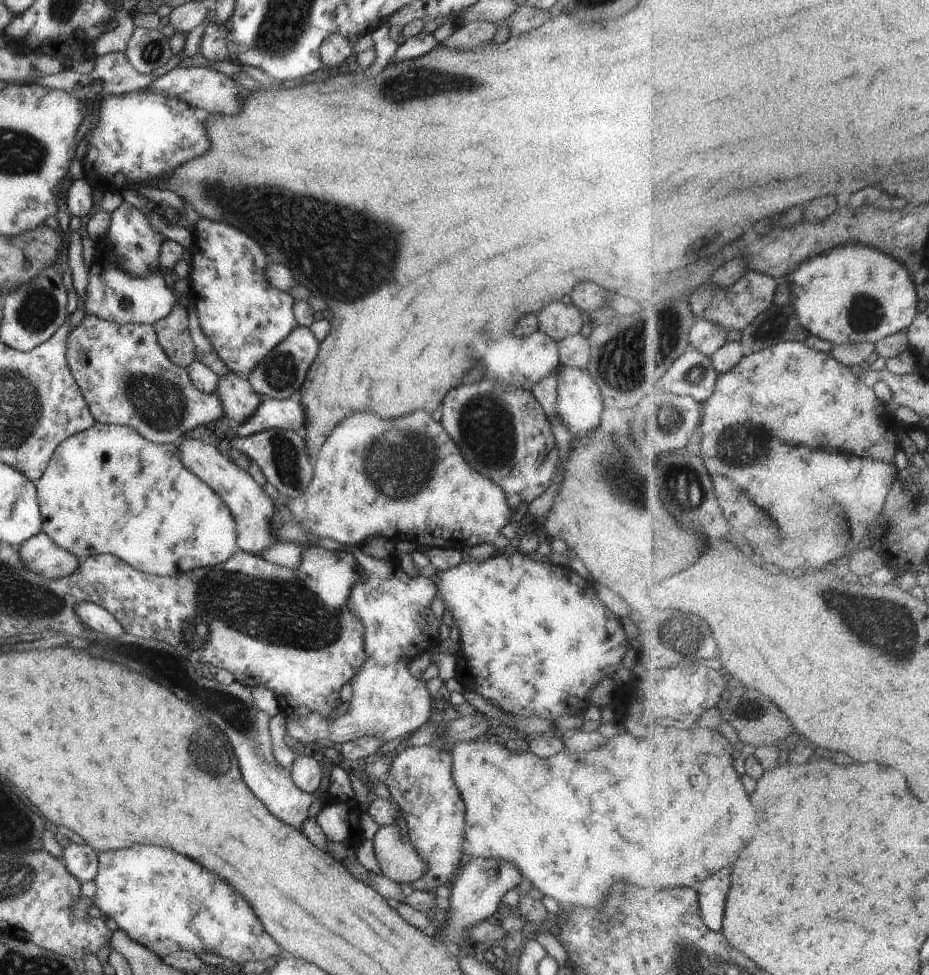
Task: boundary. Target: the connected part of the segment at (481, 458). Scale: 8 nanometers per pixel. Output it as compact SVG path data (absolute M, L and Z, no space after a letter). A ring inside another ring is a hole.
M483 377L473 384L459 384L449 390L441 402L439 423L456 444L462 458L473 472L492 480L506 494L507 504L514 512L521 502L529 504L552 482L558 464L558 448L548 418L531 391L510 387Z

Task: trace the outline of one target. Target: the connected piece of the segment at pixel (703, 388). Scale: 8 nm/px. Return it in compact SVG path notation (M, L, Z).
M692 349L670 366L664 378L659 381L658 391L691 397L703 404L715 392L717 374L712 357Z

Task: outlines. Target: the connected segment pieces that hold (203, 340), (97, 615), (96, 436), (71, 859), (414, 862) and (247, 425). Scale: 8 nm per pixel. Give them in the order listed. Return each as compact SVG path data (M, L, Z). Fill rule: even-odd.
M189 299L188 307L186 308L188 331L190 332L191 340L194 344L194 360L204 364L211 372L214 372L218 377L225 376L229 370L222 363L222 360L217 356L217 353L213 350L211 343L207 340L207 337L200 329L198 316L193 304L193 300Z
M87 601L78 602L74 613L80 622L87 624L90 630L95 630L99 634L117 638L124 633L123 627L115 620L115 617L98 604Z
M93 423L88 429L72 434L62 440L52 452L45 470L35 480L38 509L41 515L41 528L58 547L74 554L79 561L85 557L109 553L116 556L135 570L159 576L171 576L173 572L185 572L199 567L221 566L236 550L236 526L225 503L194 474L191 474L178 459L176 444L159 444L145 440L137 431L125 425Z
M69 843L68 846L62 848L62 863L65 868L79 882L93 881L96 875L98 860L96 851L90 846L79 846L76 843Z
M396 824L379 827L373 835L372 847L380 873L389 880L404 885L425 872L425 863L409 840L401 842Z
M268 399L260 402L257 408L239 424L234 425L238 440L265 429L299 431L304 426L304 412L301 403L287 399Z

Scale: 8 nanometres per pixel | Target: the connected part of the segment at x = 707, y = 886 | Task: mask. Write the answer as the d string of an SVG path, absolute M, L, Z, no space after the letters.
M731 868L717 872L717 876L709 876L696 886L700 896L700 911L705 924L713 931L723 930L725 920L725 900L731 886Z

